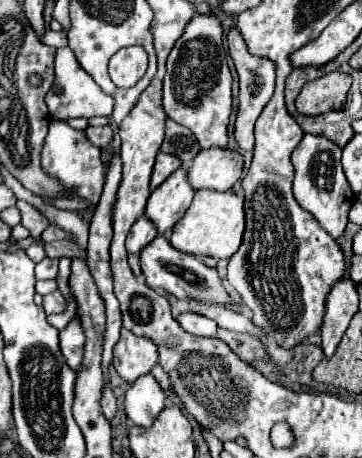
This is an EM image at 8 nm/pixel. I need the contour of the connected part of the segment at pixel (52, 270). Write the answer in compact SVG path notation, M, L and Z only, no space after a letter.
M45 258L45 260L41 260L41 262L35 266L35 274L37 274L39 280L45 280L45 278L55 280L57 274L59 274L57 260L53 260L53 258Z

